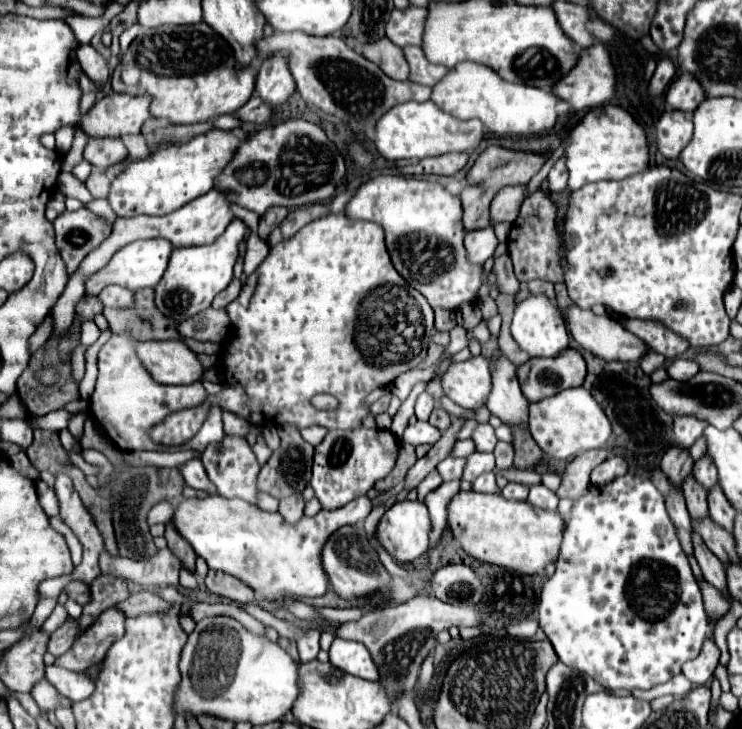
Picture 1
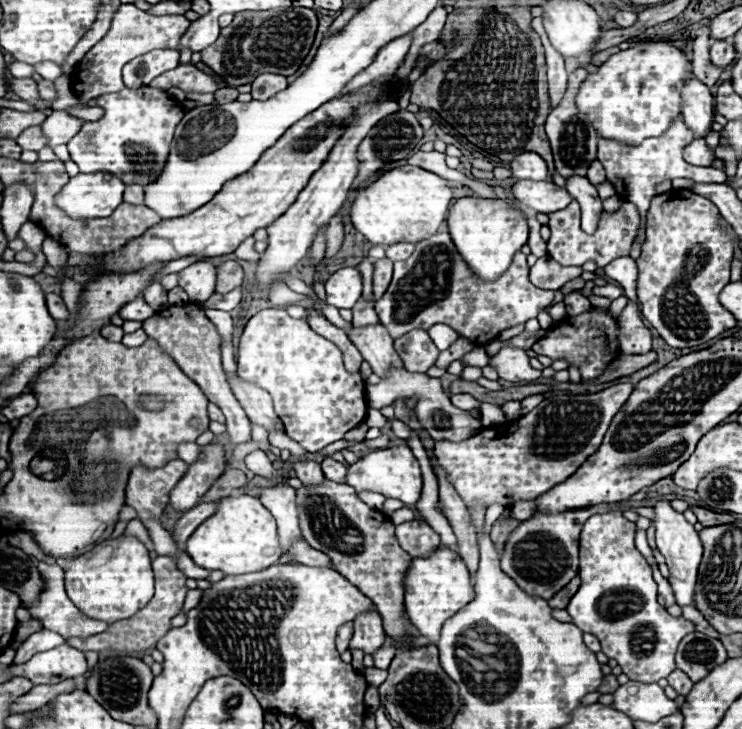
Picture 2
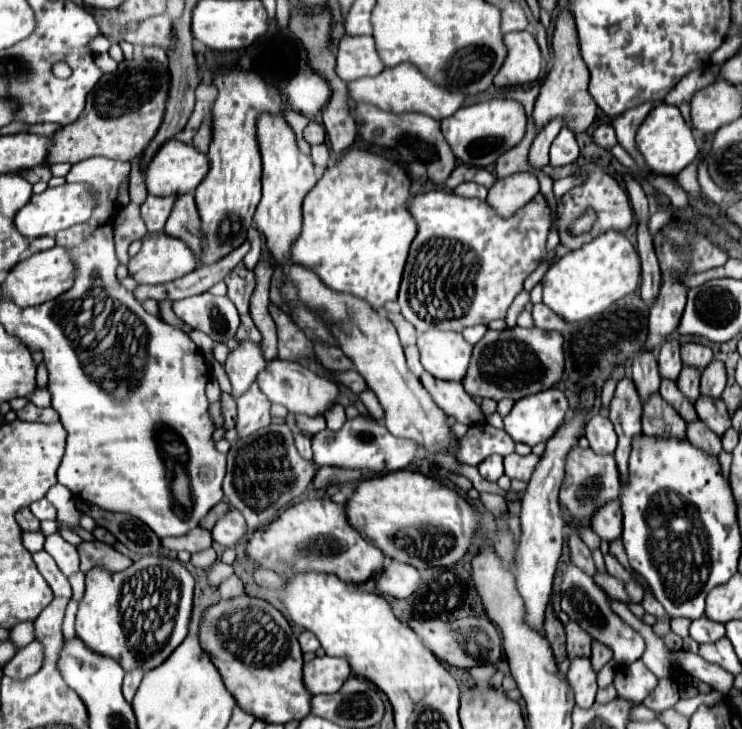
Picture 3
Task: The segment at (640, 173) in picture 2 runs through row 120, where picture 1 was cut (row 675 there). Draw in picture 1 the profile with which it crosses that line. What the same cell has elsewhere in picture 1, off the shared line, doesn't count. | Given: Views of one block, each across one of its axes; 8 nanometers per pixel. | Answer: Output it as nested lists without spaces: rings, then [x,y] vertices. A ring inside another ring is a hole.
[[[676,674],[676,676],[672,676],[668,682],[664,682],[664,684],[660,684],[660,686],[654,686],[654,688],[650,688],[650,690],[632,690],[632,696],[650,702],[650,700],[654,700],[654,698],[658,698],[658,696],[666,696],[666,694],[682,698],[682,696],[688,694],[690,690],[692,690],[690,680],[688,680],[684,674]]]

